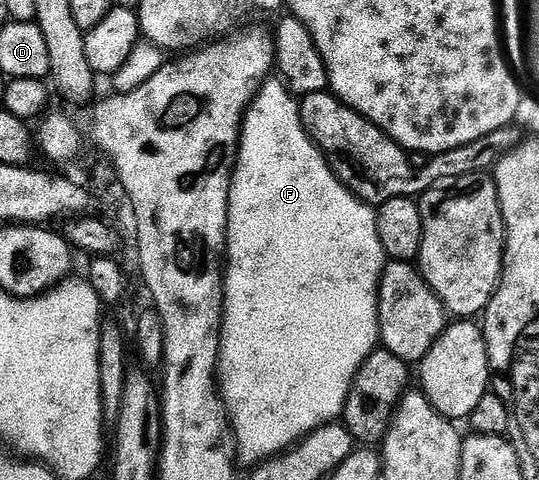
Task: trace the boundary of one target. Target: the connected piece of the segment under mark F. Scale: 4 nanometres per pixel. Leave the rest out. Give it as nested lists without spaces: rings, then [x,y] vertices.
[[[269,79],[262,84],[261,89],[257,92],[256,97],[245,110],[245,119],[241,123],[241,139],[237,146],[237,160],[233,166],[233,181],[229,185],[229,214],[227,215],[227,231],[225,232],[225,257],[227,260],[223,265],[223,276],[225,279],[225,315],[221,318],[221,359],[219,362],[219,388],[221,396],[225,402],[225,408],[229,410],[229,420],[233,427],[233,435],[237,439],[237,447],[239,457],[242,462],[253,461],[252,463],[260,463],[270,457],[275,457],[279,453],[284,453],[286,449],[293,448],[302,437],[309,436],[323,425],[336,422],[338,418],[344,414],[345,400],[349,394],[351,383],[355,379],[355,375],[359,371],[359,367],[367,359],[367,355],[371,355],[374,349],[379,345],[379,330],[377,327],[377,292],[381,286],[381,272],[385,270],[387,258],[383,251],[383,243],[379,243],[379,231],[377,230],[377,214],[374,206],[367,205],[360,201],[344,185],[343,182],[334,173],[333,168],[329,166],[325,160],[324,153],[317,148],[313,138],[310,137],[308,131],[305,130],[305,123],[301,118],[301,101],[291,92],[289,86],[284,80]]]

